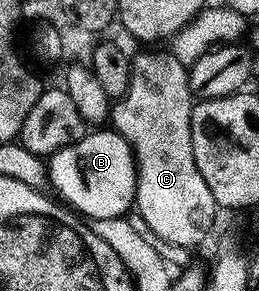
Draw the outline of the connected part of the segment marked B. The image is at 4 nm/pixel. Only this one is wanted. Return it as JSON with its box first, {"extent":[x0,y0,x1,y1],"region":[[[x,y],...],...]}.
{"extent":[49,130,136,221],"region":[[[96,130],[92,133],[85,135],[78,143],[56,152],[49,159],[49,185],[54,186],[62,196],[60,198],[74,212],[89,221],[125,219],[136,203],[135,152],[114,130]]]}

